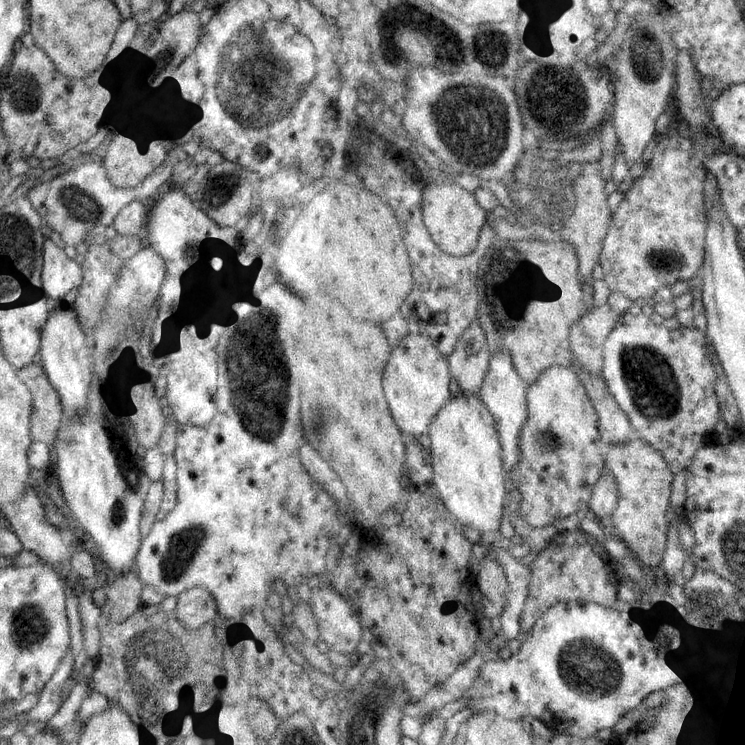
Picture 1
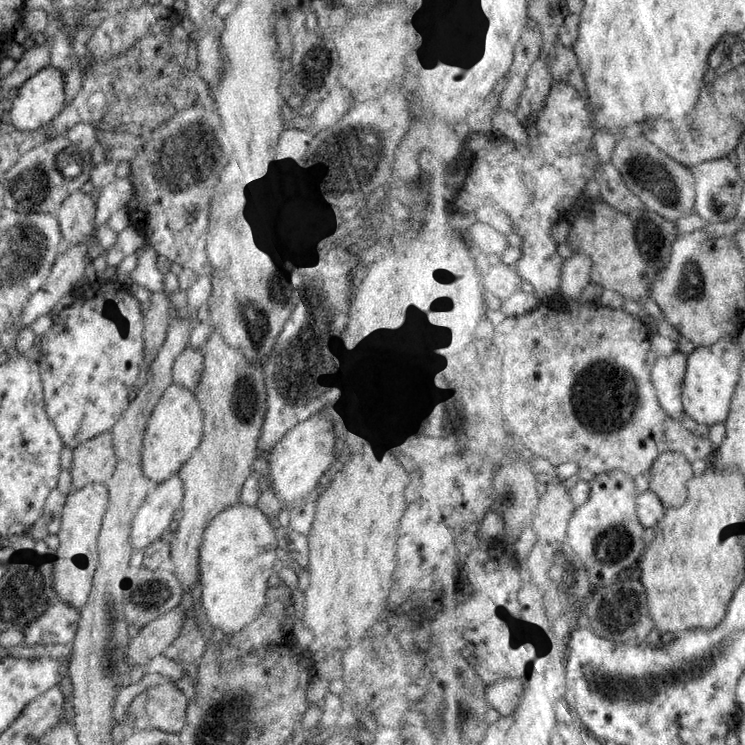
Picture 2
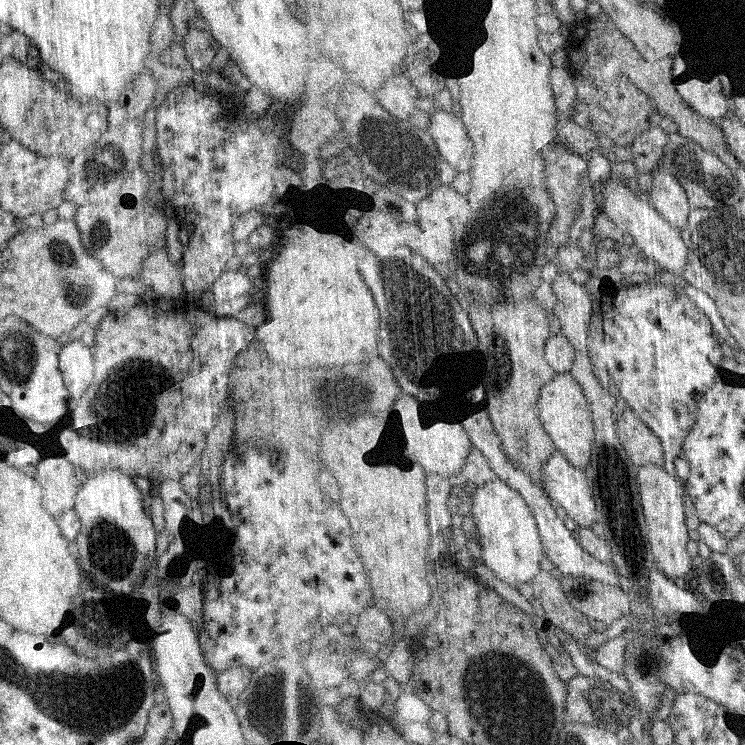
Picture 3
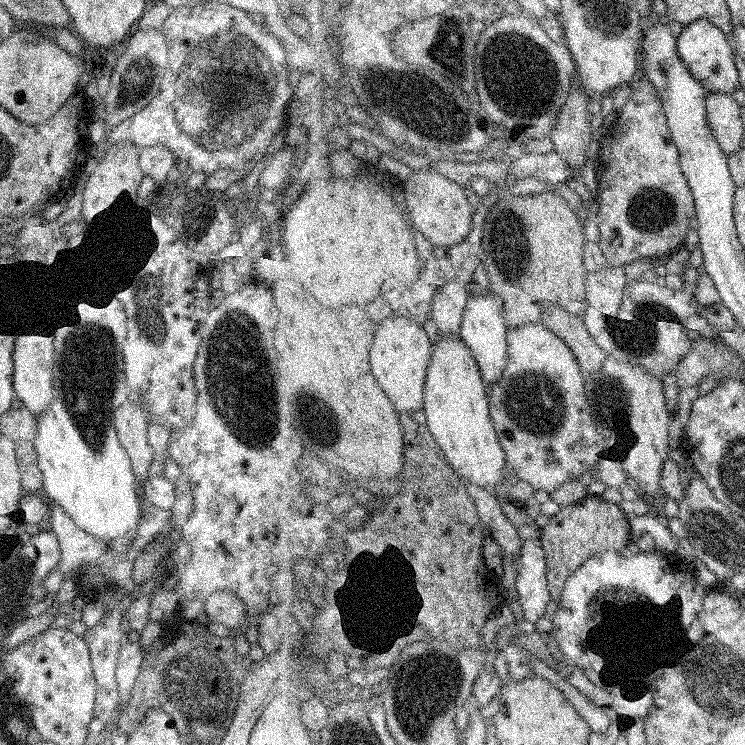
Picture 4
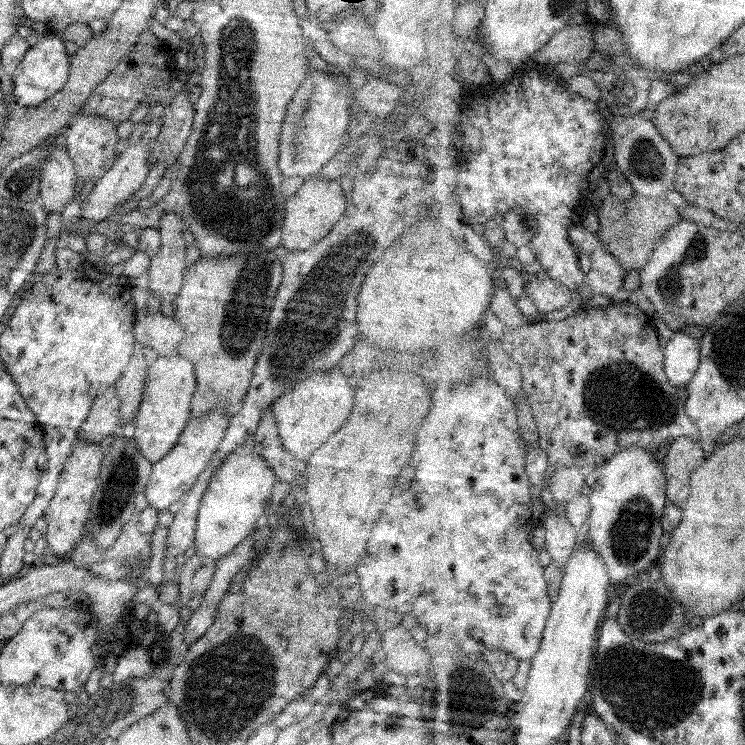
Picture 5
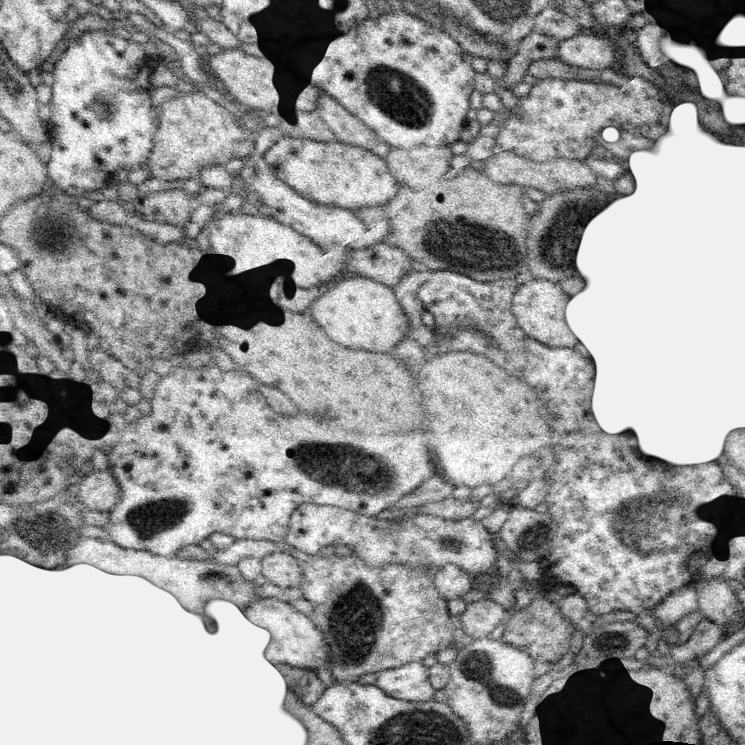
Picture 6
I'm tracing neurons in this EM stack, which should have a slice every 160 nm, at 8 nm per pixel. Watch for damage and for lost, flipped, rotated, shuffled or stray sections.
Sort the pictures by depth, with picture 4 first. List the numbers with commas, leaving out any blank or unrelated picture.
4, 1, 6, 5, 3, 2

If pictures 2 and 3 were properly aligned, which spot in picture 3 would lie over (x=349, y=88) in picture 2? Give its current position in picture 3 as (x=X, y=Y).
(x=399, y=93)

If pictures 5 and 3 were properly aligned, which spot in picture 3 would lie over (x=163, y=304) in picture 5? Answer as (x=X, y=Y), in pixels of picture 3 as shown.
(x=571, y=310)

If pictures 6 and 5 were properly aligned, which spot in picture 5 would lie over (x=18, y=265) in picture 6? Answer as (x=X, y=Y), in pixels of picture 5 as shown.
(x=264, y=718)

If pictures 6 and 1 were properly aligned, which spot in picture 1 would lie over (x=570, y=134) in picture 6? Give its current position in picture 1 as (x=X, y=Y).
(x=635, y=232)

